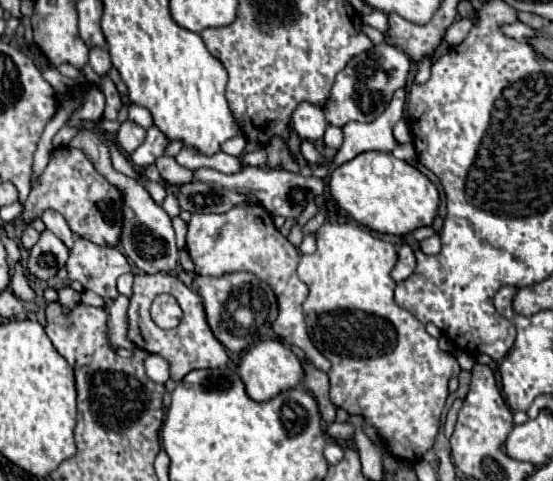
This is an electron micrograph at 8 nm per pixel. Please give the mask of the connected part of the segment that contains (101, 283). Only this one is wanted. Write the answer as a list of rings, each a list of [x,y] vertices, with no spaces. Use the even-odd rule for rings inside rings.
[[[77,238],[67,260],[67,272],[71,280],[79,280],[85,290],[93,290],[105,300],[115,300],[117,278],[131,274],[129,260],[117,248],[101,248],[85,238]]]

